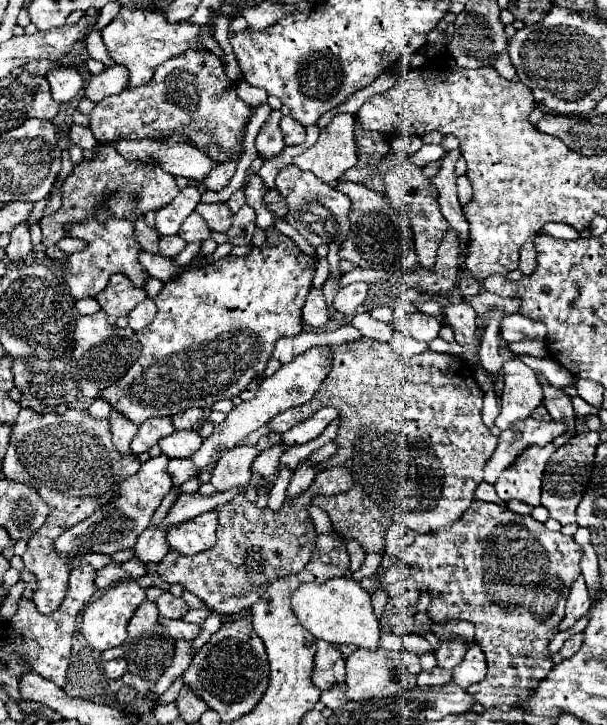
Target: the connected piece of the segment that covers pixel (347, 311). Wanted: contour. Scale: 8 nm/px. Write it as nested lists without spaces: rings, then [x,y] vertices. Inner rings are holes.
[[[355,282],[355,284],[349,284],[349,286],[343,286],[335,300],[333,300],[333,306],[337,312],[341,312],[343,316],[351,316],[357,312],[357,308],[365,302],[367,298],[367,284],[365,282]]]

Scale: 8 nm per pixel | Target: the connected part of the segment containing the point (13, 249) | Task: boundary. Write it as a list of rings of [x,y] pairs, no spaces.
[[[17,224],[11,232],[11,242],[5,248],[7,256],[11,262],[23,262],[25,258],[29,258],[33,246],[31,246],[31,238],[29,238],[29,228],[27,224]]]

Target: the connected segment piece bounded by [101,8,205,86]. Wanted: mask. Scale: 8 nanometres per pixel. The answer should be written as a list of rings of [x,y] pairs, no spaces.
[[[121,8],[117,18],[111,20],[101,30],[101,38],[111,54],[111,58],[117,64],[123,64],[129,68],[131,80],[129,86],[143,86],[153,78],[153,72],[157,66],[161,66],[165,60],[179,56],[187,50],[205,50],[201,42],[201,26],[191,22],[179,22],[173,24],[167,20],[163,10],[129,10]]]

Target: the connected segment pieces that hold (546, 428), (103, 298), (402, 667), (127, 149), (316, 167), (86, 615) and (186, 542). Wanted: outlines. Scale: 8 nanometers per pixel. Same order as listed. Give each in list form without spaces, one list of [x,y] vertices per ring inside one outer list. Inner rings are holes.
[[[535,418],[515,422],[515,426],[499,434],[499,446],[483,468],[483,480],[494,485],[500,474],[515,462],[523,450],[529,446],[545,446],[563,432],[565,426],[557,422],[543,422]]]
[[[113,274],[107,288],[97,296],[101,308],[109,314],[111,324],[115,324],[119,316],[129,316],[129,312],[143,300],[147,300],[145,288],[133,286],[123,274]]]
[[[355,650],[347,660],[347,700],[371,700],[371,698],[385,698],[395,696],[403,690],[411,690],[417,686],[417,674],[421,672],[419,656],[417,654],[403,654],[403,652],[389,652],[389,650]]]
[[[121,140],[115,142],[115,148],[129,160],[155,158],[155,162],[159,162],[161,168],[167,170],[169,174],[197,182],[203,182],[207,174],[217,166],[215,160],[211,160],[205,152],[191,144],[169,146],[157,140],[137,140],[137,142]]]
[[[337,114],[319,134],[317,142],[305,150],[301,156],[297,156],[293,160],[295,166],[299,166],[301,170],[309,170],[313,172],[319,180],[331,184],[333,180],[337,180],[345,170],[353,168],[359,160],[359,152],[357,152],[357,144],[355,144],[355,118],[351,114]]]
[[[121,582],[109,588],[103,596],[95,598],[83,612],[83,622],[81,622],[81,632],[87,638],[87,642],[99,652],[121,646],[127,638],[127,624],[143,600],[145,600],[145,590],[137,582]]]
[[[205,512],[193,518],[191,522],[185,522],[185,526],[169,528],[167,542],[171,548],[177,546],[177,552],[181,554],[195,554],[215,544],[215,528],[217,528],[217,514]]]

